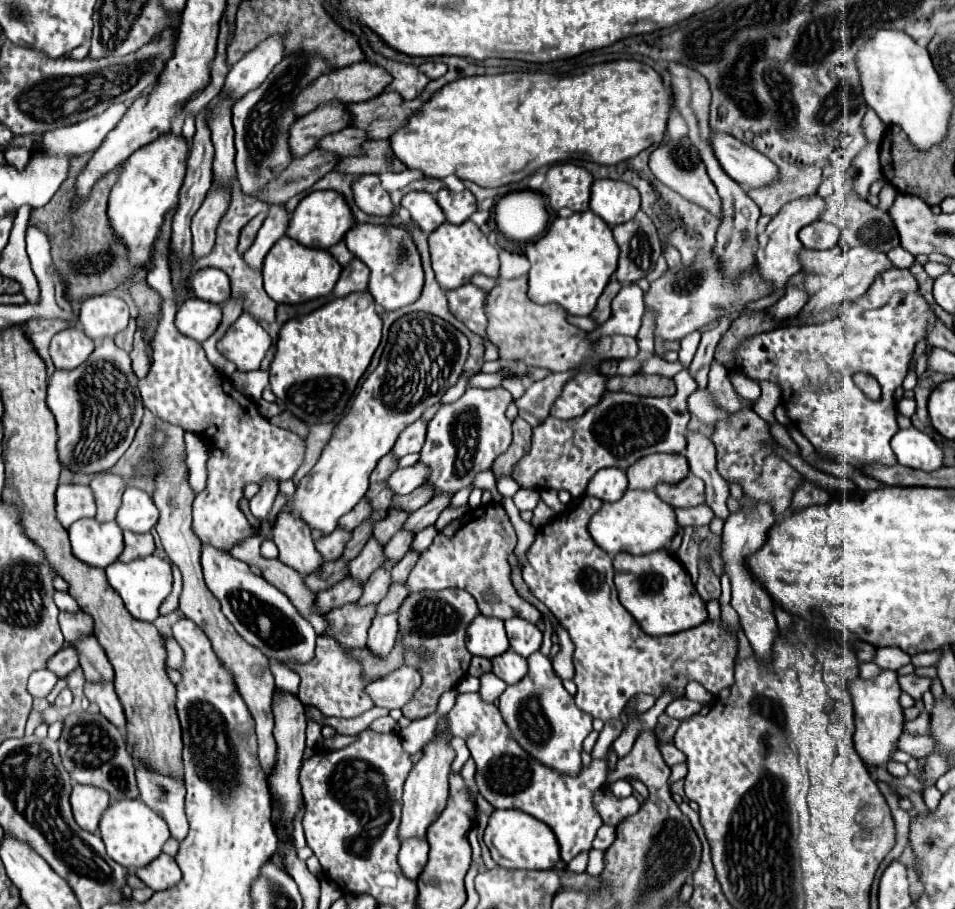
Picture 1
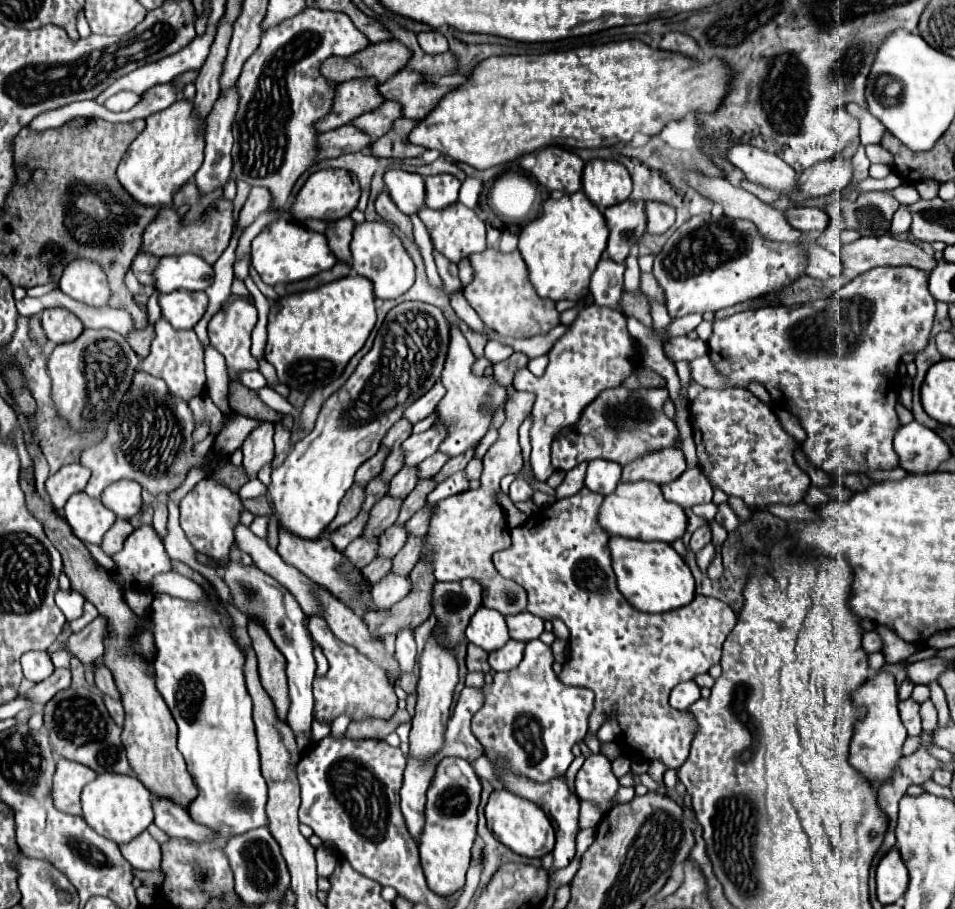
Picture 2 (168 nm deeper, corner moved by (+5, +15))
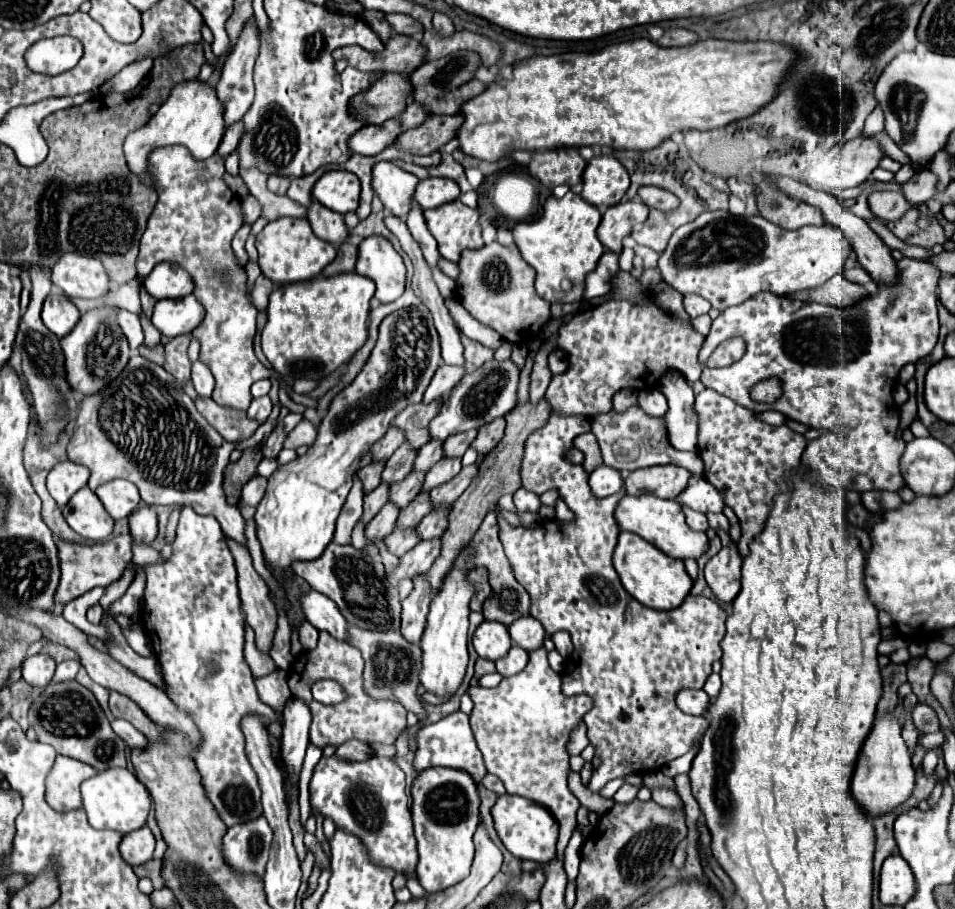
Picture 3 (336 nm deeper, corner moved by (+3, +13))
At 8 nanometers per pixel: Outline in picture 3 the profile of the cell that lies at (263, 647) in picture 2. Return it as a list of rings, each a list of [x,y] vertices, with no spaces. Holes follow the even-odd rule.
[[[226,537],[226,543],[236,561],[238,587],[240,587],[240,599],[242,599],[242,611],[246,615],[246,623],[256,633],[256,647],[268,653],[274,641],[276,617],[278,617],[274,603],[268,597],[270,589],[266,581],[254,569],[248,549],[242,543],[228,539],[228,537]]]

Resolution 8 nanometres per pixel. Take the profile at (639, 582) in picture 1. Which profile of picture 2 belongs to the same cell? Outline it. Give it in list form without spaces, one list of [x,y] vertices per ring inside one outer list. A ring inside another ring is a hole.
[[[610,537],[608,545],[618,589],[634,609],[644,613],[666,613],[688,605],[696,597],[694,577],[670,543],[646,543],[638,539]]]

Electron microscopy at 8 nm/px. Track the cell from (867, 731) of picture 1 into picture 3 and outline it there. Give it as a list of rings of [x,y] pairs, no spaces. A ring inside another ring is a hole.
[[[882,715],[874,721],[874,727],[860,751],[852,779],[852,797],[864,809],[864,813],[868,813],[868,817],[878,817],[894,811],[898,805],[908,801],[914,791],[916,771],[900,731],[902,727],[892,715]]]

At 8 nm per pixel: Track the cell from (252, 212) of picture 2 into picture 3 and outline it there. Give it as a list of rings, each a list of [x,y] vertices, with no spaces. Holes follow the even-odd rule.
[[[270,175],[268,179],[268,189],[272,193],[278,193],[278,195],[286,195],[290,187],[290,177],[282,177],[282,175]]]

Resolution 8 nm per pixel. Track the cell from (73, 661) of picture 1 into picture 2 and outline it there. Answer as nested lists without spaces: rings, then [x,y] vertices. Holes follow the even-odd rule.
[[[96,617],[90,625],[86,625],[86,629],[68,637],[66,651],[76,655],[84,665],[92,665],[98,657],[104,655],[104,627],[106,621],[102,617]]]

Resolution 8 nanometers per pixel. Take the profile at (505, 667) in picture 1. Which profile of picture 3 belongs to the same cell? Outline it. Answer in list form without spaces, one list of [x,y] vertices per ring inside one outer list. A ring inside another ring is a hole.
[[[512,645],[510,651],[508,651],[508,655],[496,661],[496,669],[498,669],[500,675],[510,677],[510,675],[520,673],[526,667],[526,663],[528,663],[528,651],[524,651],[518,645]]]

